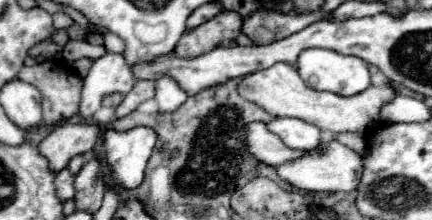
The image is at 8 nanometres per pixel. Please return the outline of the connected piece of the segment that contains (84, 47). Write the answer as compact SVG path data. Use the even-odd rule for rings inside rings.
M68 40L64 46L64 56L68 60L78 60L78 58L100 58L106 54L106 50L98 44L90 44L86 40Z

